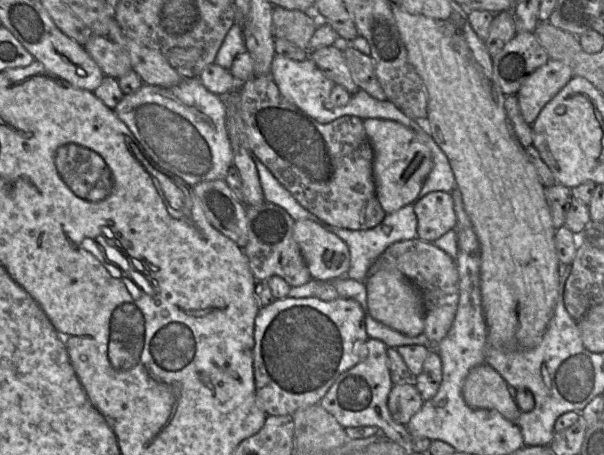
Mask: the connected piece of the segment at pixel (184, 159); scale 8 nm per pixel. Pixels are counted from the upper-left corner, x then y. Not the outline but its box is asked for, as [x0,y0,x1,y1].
[113,77,233,187]

